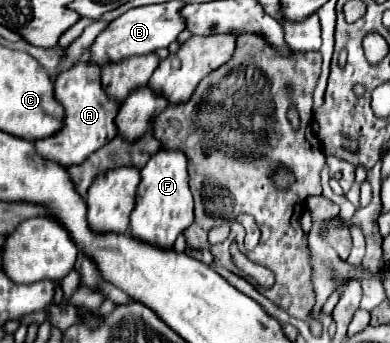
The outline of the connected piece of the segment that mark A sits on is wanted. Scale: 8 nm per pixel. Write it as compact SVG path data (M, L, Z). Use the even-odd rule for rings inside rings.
M84 62L66 72L60 72L60 76L54 80L54 88L56 100L64 106L64 130L60 130L60 134L52 134L52 138L42 138L40 142L34 142L34 146L42 158L48 158L68 168L84 162L94 150L102 148L116 136L114 118L120 102L104 94L100 86L100 68L88 66Z

